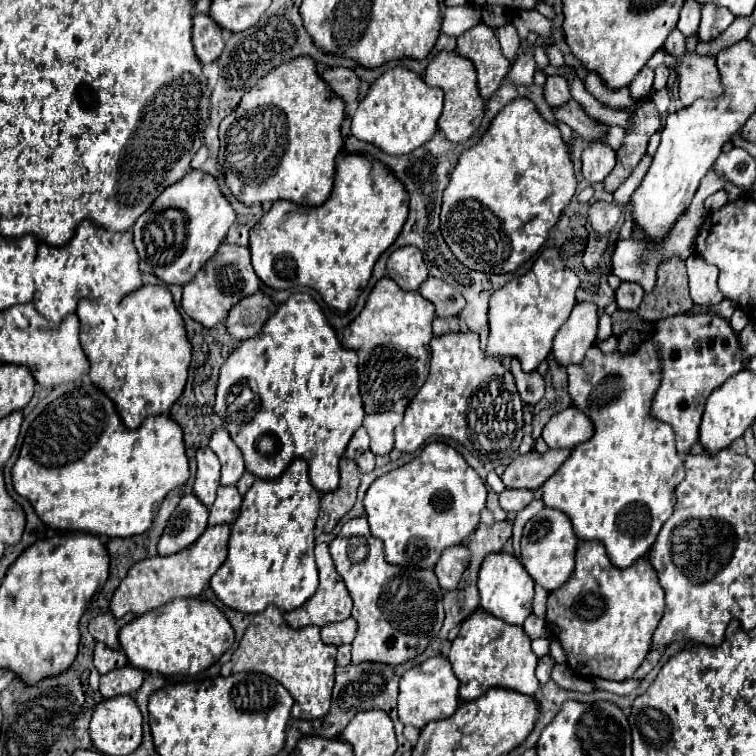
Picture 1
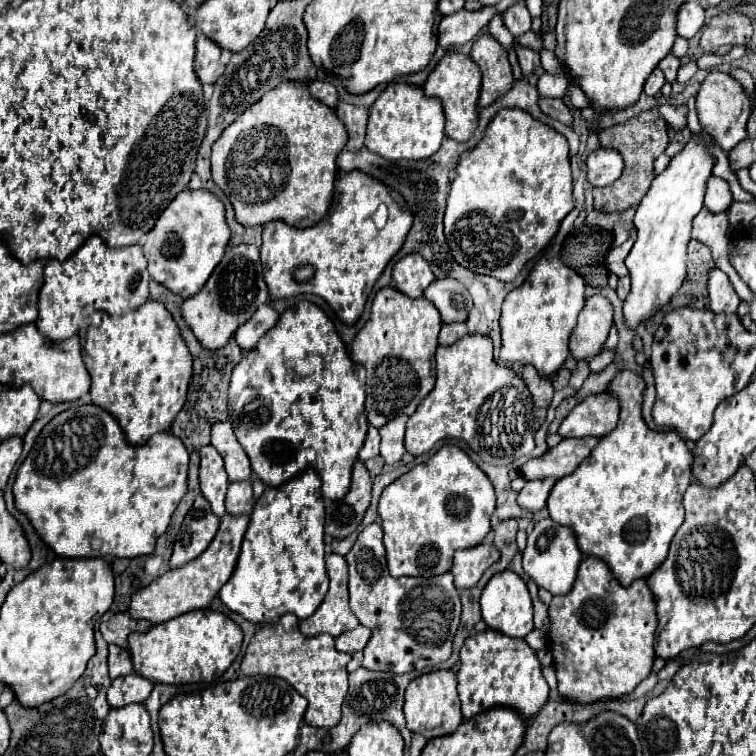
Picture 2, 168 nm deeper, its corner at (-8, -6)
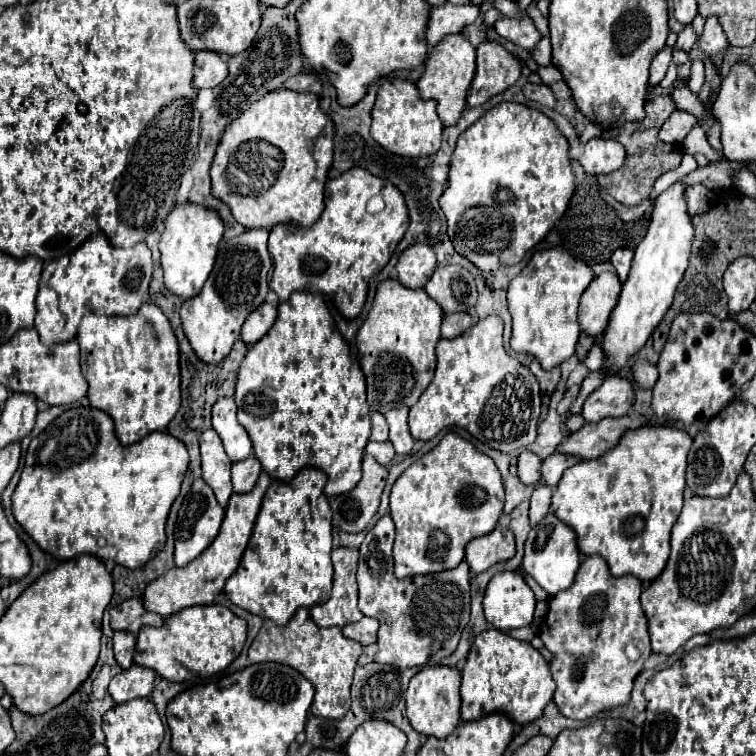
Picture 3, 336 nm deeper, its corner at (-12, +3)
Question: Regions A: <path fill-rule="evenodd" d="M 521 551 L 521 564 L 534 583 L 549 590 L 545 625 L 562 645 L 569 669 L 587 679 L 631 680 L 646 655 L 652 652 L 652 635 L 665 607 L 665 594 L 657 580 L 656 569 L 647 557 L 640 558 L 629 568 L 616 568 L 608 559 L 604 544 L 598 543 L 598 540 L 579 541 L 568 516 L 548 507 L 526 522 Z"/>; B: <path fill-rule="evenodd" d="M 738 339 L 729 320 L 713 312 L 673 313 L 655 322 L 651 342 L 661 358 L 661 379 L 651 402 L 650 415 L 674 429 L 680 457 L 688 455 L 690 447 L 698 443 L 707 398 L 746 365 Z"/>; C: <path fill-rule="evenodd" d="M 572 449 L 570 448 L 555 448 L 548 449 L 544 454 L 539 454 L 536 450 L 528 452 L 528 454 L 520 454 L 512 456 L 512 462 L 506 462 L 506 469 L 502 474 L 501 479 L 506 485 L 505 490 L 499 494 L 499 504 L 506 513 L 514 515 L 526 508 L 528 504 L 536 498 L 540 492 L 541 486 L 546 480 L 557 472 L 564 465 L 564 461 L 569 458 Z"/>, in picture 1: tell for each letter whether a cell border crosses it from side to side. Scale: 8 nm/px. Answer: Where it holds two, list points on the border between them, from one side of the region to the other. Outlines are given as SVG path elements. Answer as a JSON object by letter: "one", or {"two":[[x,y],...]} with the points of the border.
{"A":{"two":[[579,541],[576,544],[574,554],[574,569],[562,585],[549,591]]},"B":"one","C":{"two":[[506,488],[528,487],[537,492]]}}

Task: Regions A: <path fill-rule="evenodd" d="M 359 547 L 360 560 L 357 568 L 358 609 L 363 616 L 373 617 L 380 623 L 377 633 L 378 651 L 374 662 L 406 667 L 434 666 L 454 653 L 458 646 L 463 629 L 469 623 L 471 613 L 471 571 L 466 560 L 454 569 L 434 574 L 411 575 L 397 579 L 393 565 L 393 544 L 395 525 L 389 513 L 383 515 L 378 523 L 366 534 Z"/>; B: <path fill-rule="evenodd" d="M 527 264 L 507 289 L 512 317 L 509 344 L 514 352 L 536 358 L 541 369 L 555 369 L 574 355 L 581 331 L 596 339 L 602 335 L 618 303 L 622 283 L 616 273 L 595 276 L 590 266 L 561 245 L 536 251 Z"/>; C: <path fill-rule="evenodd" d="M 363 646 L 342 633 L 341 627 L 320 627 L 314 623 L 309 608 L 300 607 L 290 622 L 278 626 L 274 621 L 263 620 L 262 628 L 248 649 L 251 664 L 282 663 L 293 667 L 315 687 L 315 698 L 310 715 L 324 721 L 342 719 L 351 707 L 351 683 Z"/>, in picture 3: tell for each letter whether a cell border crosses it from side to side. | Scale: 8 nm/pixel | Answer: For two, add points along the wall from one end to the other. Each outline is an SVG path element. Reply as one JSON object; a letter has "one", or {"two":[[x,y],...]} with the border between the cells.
{"A":"one","B":{"two":[[594,275],[578,301],[577,318],[581,330]]},"C":"one"}

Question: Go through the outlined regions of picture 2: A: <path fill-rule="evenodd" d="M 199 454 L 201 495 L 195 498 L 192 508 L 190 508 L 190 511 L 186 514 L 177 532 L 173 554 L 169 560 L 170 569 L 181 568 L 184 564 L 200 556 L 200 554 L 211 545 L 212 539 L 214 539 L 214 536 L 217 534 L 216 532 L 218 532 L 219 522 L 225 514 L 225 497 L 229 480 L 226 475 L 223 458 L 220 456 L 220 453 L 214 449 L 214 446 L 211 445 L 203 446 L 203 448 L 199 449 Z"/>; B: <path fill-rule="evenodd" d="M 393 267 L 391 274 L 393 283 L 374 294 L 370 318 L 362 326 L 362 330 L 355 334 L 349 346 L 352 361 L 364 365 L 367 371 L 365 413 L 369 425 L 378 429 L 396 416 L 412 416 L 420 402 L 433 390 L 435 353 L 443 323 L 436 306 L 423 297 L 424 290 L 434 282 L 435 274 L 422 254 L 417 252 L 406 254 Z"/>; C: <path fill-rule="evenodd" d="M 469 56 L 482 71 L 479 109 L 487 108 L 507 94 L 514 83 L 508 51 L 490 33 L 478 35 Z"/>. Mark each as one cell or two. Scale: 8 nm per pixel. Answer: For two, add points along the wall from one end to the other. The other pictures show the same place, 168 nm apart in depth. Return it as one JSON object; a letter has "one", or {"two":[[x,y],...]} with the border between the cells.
{"A":{"two":[[201,495],[210,504],[211,511],[220,519]]},"B":{"two":[[392,285],[410,297],[422,297]]},"C":"one"}

